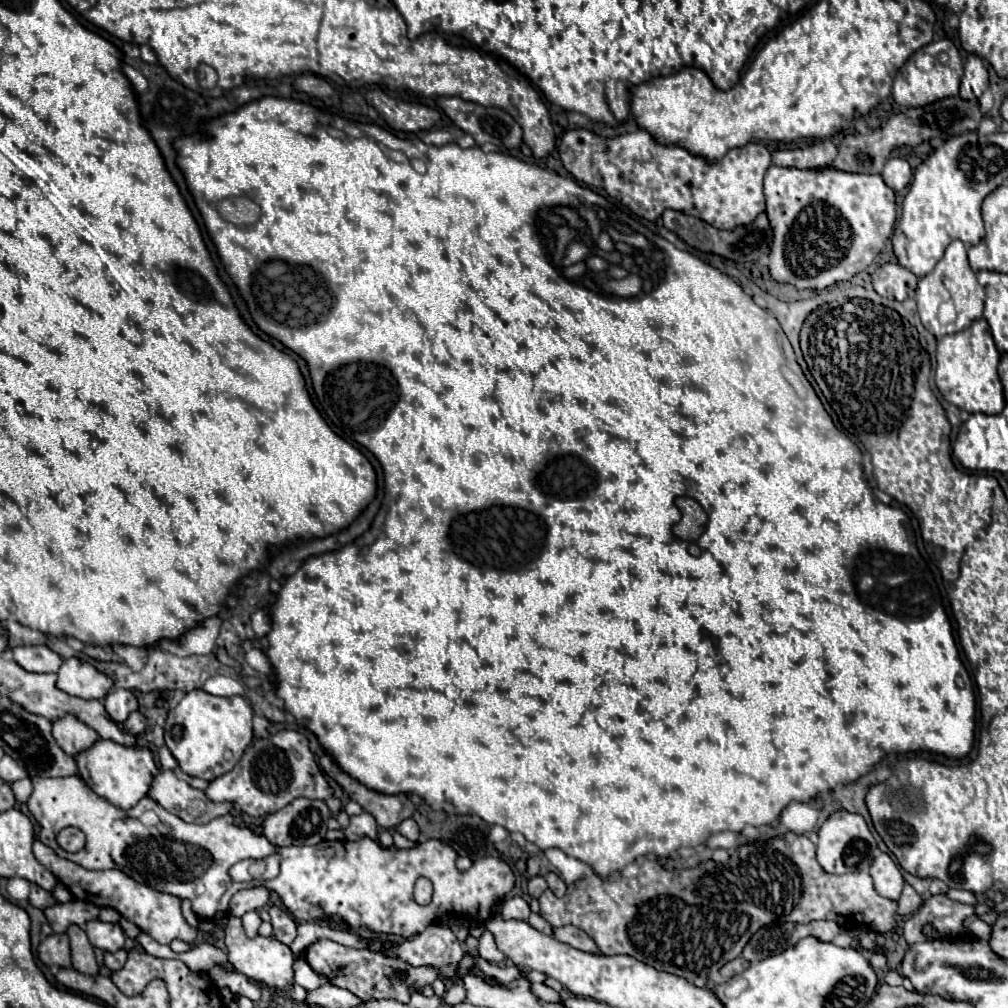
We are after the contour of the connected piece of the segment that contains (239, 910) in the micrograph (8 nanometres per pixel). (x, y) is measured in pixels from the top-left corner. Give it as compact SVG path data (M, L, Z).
M257 886L257 888L249 888L249 890L241 890L233 896L231 904L229 904L229 914L233 916L243 916L245 912L251 910L261 910L263 906L267 906L271 900L271 892L265 886Z

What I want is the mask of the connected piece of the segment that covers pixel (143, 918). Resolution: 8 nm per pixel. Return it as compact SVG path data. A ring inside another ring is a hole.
M35 840L35 844L33 844L33 854L49 872L53 872L57 876L57 880L61 880L61 884L77 900L91 902L91 904L95 904L99 908L103 908L103 906L115 908L117 912L121 912L123 918L137 924L141 928L141 932L149 934L159 944L169 944L175 938L179 938L179 940L183 940L187 944L191 944L195 940L197 930L191 928L187 924L187 920L183 918L181 900L177 896L153 890L147 884L139 884L139 882L131 880L125 872L119 872L119 870L87 870L87 868L83 868L83 866L71 862L71 860L59 858L49 846L41 844L39 840Z

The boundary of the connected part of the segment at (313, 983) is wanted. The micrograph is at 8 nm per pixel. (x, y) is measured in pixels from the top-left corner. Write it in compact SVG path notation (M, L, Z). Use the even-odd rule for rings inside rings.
M297 958L297 964L295 964L295 982L307 990L315 990L319 986L325 986L325 984L331 984L331 978L329 976L323 976L323 974L317 974L305 958Z

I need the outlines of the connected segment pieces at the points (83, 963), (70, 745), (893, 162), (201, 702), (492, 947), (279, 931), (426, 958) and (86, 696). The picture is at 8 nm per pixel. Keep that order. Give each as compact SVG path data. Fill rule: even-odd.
M75 924L69 926L65 934L69 936L69 942L71 942L73 968L77 972L83 972L83 974L89 974L89 976L99 974L97 960L95 960L95 952L93 952L93 946L91 946L87 934L79 926L75 926Z
M65 716L61 720L55 720L53 736L69 756L77 756L85 752L99 740L97 732L87 724L81 724L75 716Z
M889 158L881 176L883 176L885 184L889 184L889 188L899 192L899 190L907 188L907 184L911 182L913 172L911 172L911 166L909 166L907 160L903 160L903 158Z
M191 690L167 714L165 744L185 774L203 780L215 780L237 764L253 740L251 720L253 710L243 696L219 698L203 690Z
M483 930L481 938L479 938L479 954L481 954L481 958L485 958L489 962L495 962L495 964L505 960L505 954L497 948L495 938L493 938L493 934L489 930Z
M271 904L269 916L271 916L271 924L273 924L271 938L275 938L275 940L279 940L283 944L291 944L295 940L295 936L297 936L297 924L291 918L291 914L287 914L285 910Z
M429 926L423 934L415 936L415 940L375 940L375 944L369 948L373 952L387 950L389 956L401 958L411 966L437 966L439 974L443 978L453 978L457 972L457 966L465 951L463 946L453 934L451 928L445 926Z
M67 658L57 676L57 688L83 700L103 700L115 684L111 676L99 672L89 662L81 662L79 658Z

